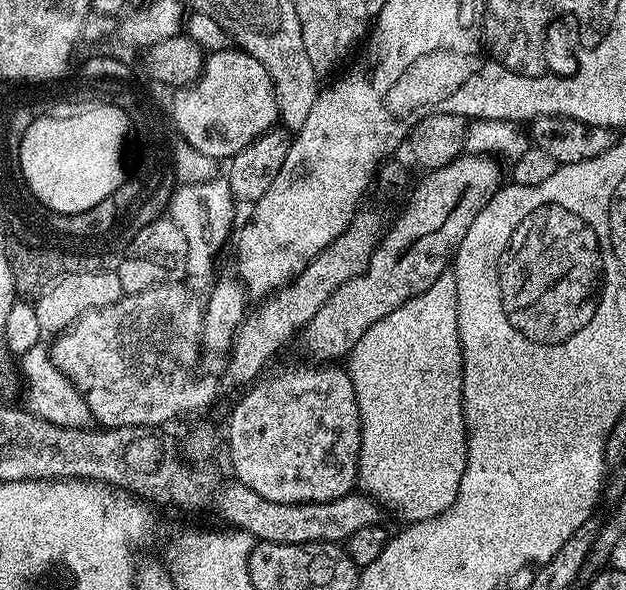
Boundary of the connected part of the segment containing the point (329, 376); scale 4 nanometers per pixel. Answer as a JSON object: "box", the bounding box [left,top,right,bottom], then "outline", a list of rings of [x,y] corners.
{"box":[227,364,361,504],"outline":[[[310,364],[311,366],[291,366],[280,374],[264,373],[242,391],[239,403],[231,410],[231,419],[227,422],[227,454],[231,457],[231,470],[234,477],[245,488],[253,488],[257,496],[273,500],[277,504],[301,504],[302,502],[328,502],[352,493],[356,489],[359,476],[359,445],[361,444],[361,424],[357,396],[353,380],[346,369],[339,364]]]}

